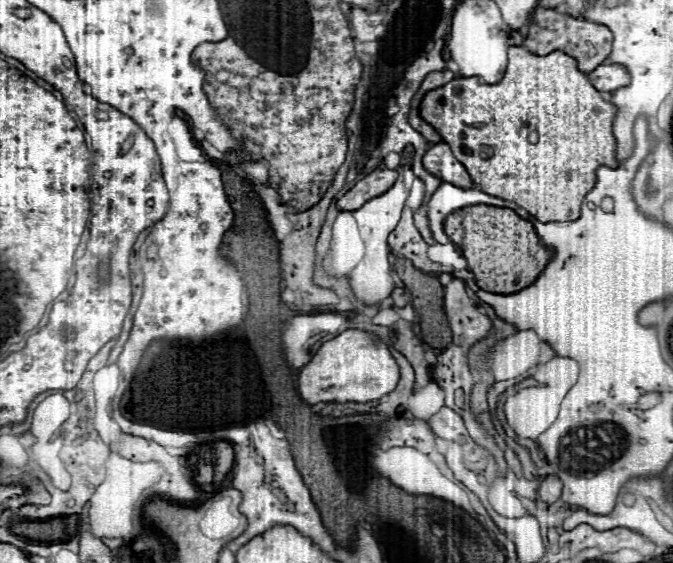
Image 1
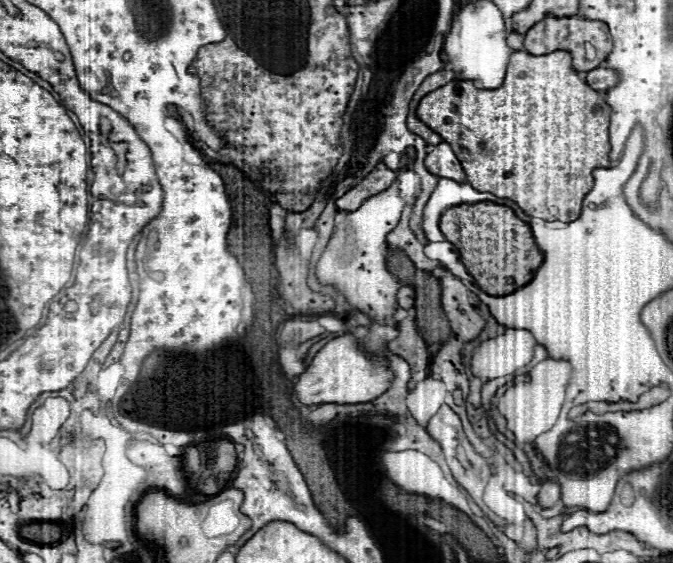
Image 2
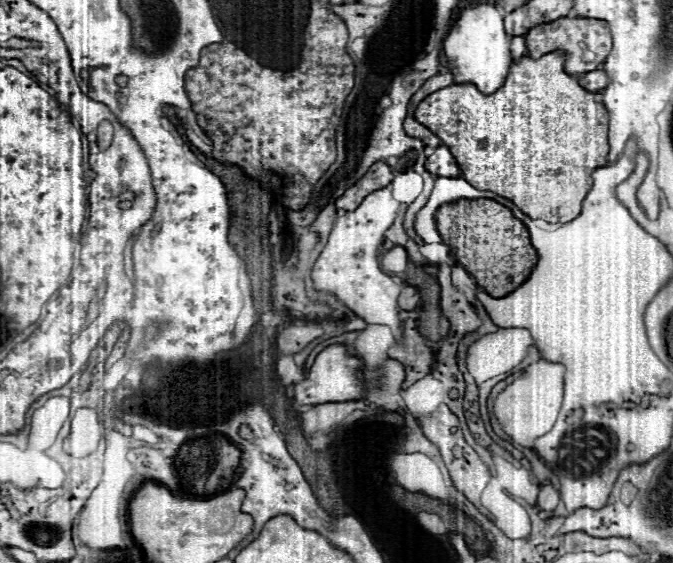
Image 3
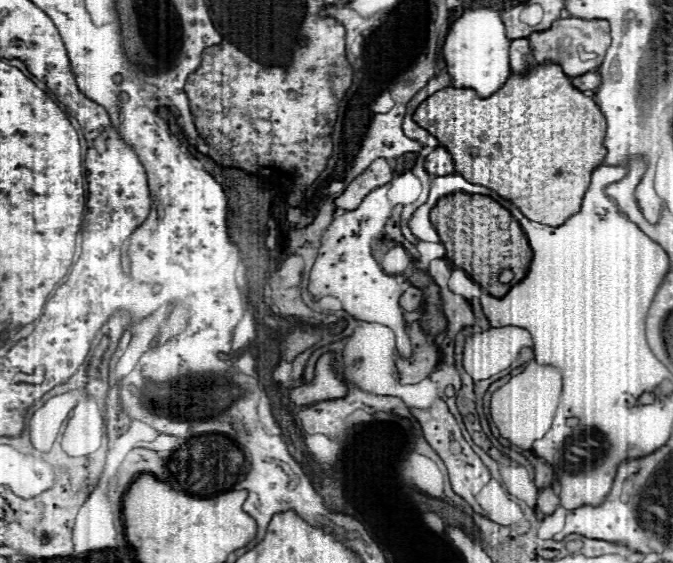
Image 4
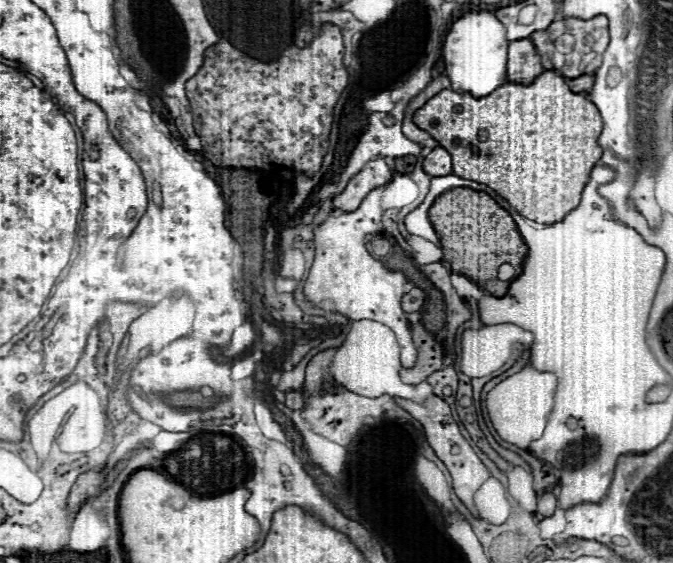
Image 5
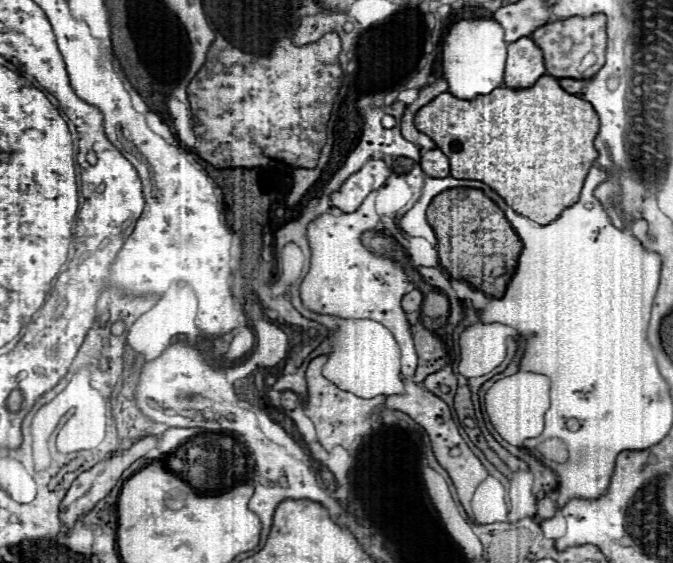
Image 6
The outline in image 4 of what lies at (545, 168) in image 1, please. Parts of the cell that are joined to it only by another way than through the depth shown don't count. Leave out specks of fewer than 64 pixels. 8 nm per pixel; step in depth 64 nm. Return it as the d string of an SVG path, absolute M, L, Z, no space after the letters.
M540 62L524 74L510 74L506 84L490 98L480 98L472 88L442 88L416 108L414 120L450 150L456 172L462 178L510 200L528 220L550 226L564 224L578 212L582 196L590 186L590 174L604 164L602 160L606 156L606 118L600 106L592 96L574 88L570 78L554 62Z

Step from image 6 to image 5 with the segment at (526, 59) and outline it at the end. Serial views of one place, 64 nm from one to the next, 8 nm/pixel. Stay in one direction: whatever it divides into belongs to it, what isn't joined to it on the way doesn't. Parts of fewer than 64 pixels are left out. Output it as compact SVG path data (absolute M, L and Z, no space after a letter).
M528 38L510 42L510 48L508 48L508 80L510 82L530 84L542 70L544 68L540 66L540 56Z

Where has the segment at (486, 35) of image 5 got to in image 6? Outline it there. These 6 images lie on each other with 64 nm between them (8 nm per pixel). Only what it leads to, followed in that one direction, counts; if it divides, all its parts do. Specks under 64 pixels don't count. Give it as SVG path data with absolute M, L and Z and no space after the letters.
M472 18L456 22L442 46L442 66L444 78L448 80L448 92L458 98L472 100L476 96L486 96L494 88L504 84L504 64L506 64L506 40L504 30L494 18Z

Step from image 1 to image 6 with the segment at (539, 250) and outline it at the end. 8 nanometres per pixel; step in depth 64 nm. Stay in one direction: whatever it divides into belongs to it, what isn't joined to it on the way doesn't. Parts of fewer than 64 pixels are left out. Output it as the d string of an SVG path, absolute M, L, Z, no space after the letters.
M460 188L438 194L428 206L428 224L434 228L438 238L440 264L452 278L466 280L492 298L504 296L508 280L502 276L502 270L510 268L510 264L518 264L524 246L504 212L482 190L466 188L464 198L460 198Z

